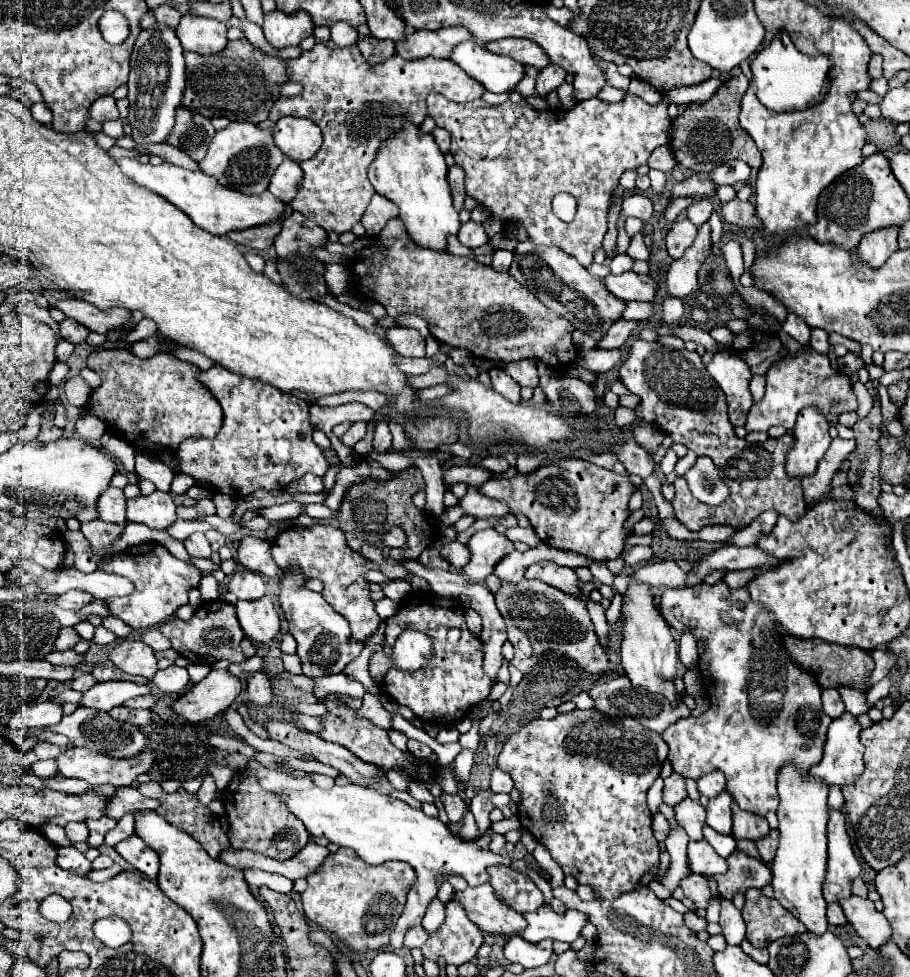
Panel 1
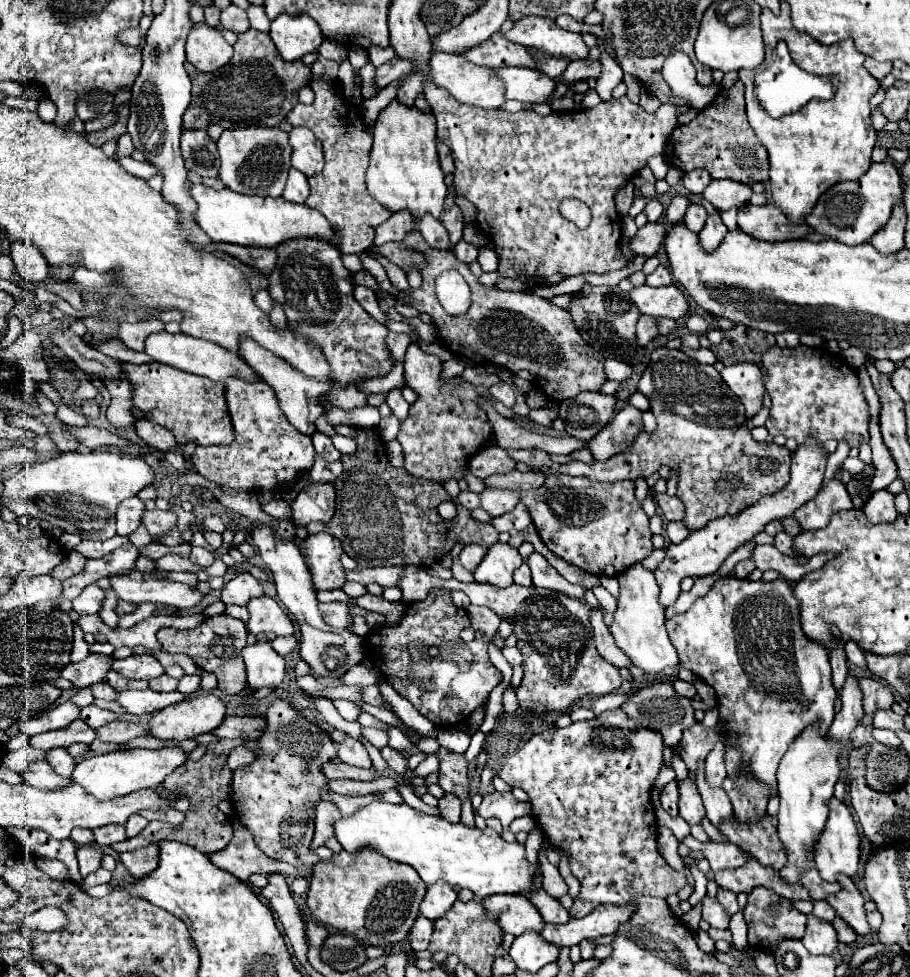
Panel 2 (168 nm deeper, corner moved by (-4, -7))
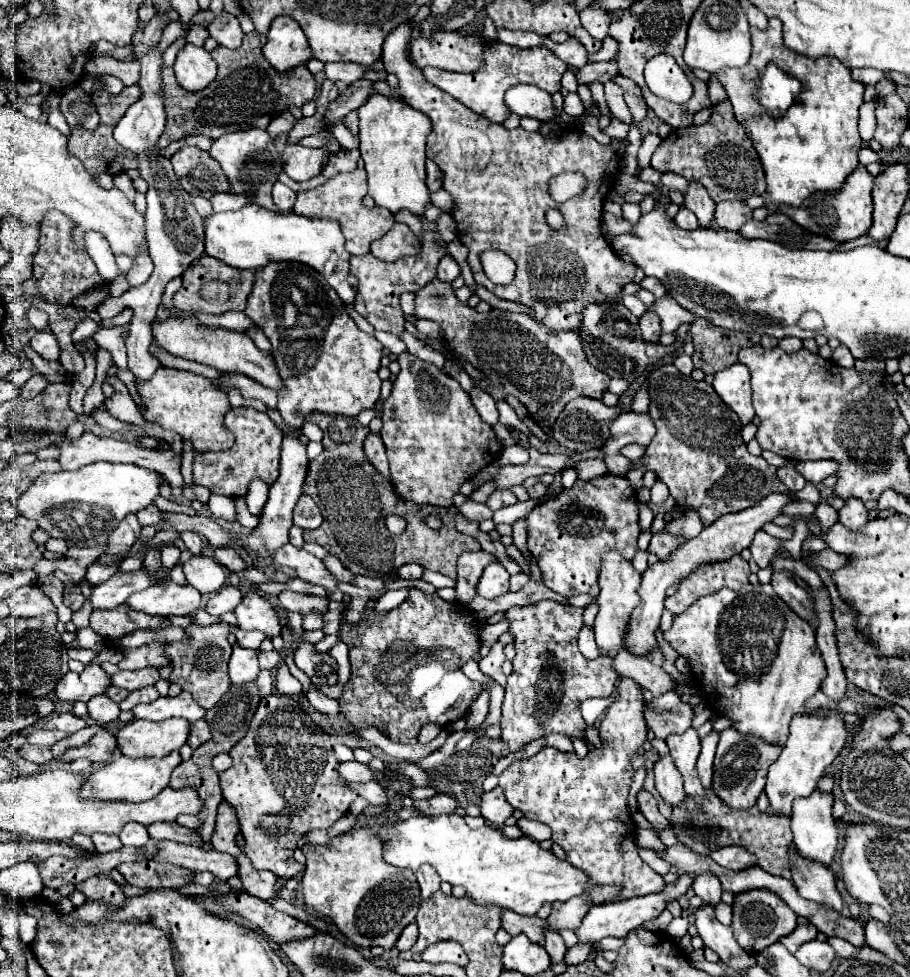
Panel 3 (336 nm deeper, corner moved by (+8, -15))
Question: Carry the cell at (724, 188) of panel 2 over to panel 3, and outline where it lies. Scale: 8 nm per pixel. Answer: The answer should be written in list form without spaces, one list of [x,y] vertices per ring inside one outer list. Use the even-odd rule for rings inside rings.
[[[726,200],[726,202],[716,202],[716,212],[714,220],[718,222],[720,228],[726,230],[738,230],[744,222],[752,218],[752,210],[738,200]]]

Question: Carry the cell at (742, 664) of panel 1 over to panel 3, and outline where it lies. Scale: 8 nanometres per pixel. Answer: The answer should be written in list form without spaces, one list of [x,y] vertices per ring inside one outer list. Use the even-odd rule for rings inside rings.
[[[748,584],[738,592],[722,588],[716,594],[698,598],[688,610],[674,618],[672,628],[664,632],[664,640],[688,660],[690,672],[696,676],[714,714],[728,718],[742,736],[760,738],[776,746],[786,744],[792,716],[806,712],[806,700],[820,690],[826,678],[826,666],[816,646],[814,630],[772,590],[770,584]]]

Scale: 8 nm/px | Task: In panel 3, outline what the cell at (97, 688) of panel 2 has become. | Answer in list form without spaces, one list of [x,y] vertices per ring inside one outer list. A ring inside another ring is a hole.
[[[100,694],[100,696],[94,696],[90,702],[88,702],[88,714],[94,722],[98,724],[108,724],[108,722],[114,722],[120,714],[120,708],[116,702],[112,702],[108,696]]]

